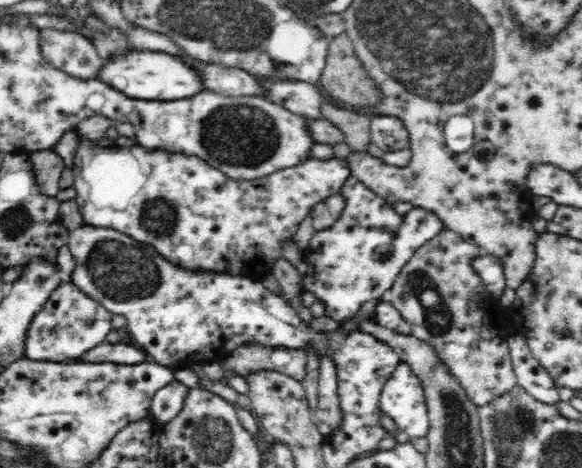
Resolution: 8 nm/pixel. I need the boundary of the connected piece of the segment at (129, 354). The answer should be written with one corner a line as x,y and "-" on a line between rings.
116,342
115,344
100,344
93,347
81,358
75,361
91,361
92,363
112,362
117,364
137,364
144,362
146,352
133,344

